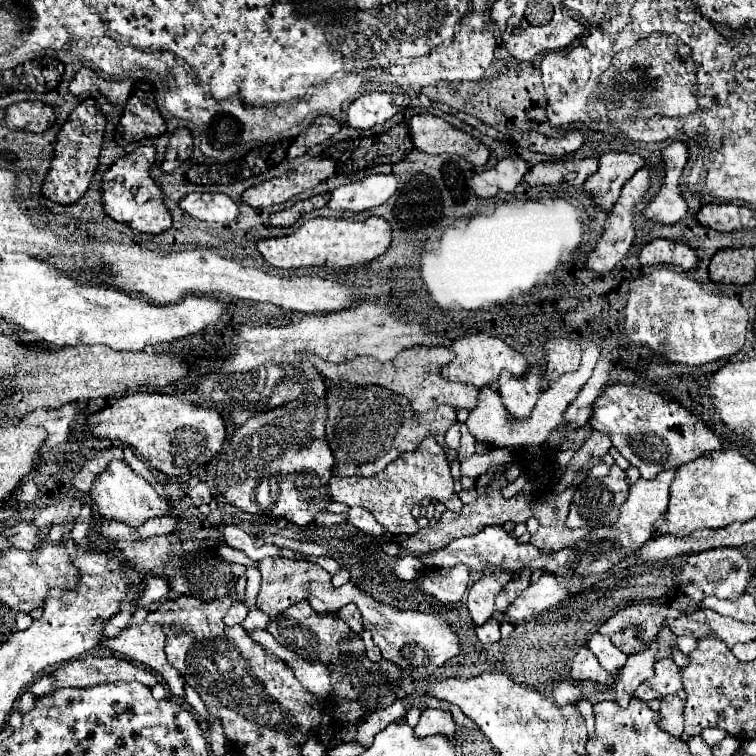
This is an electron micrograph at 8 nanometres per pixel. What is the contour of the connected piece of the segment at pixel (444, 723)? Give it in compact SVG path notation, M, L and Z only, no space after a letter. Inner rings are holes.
M426 708L420 716L418 726L414 728L416 736L432 736L432 734L444 734L452 736L456 732L456 724L452 720L452 714L440 708Z

